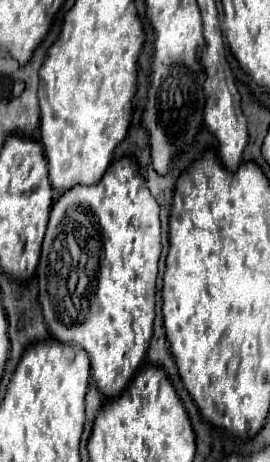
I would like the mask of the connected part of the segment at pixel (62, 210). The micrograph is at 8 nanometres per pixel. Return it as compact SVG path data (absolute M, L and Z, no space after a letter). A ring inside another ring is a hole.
M130 158L113 161L98 184L74 186L52 206L38 264L38 298L44 320L58 342L82 346L90 354L92 382L106 398L114 398L126 390L150 346L158 258L162 252L158 212L156 198L150 194L144 178L136 170L136 162Z

